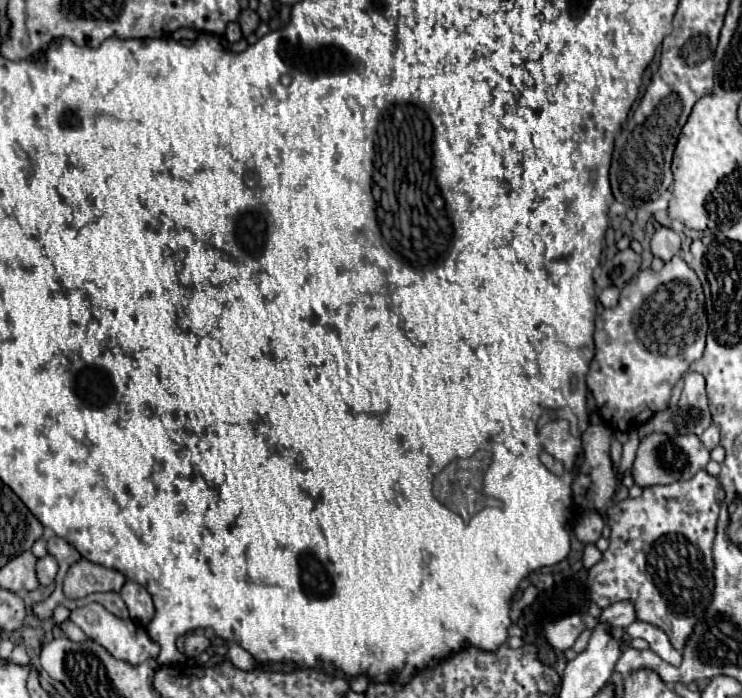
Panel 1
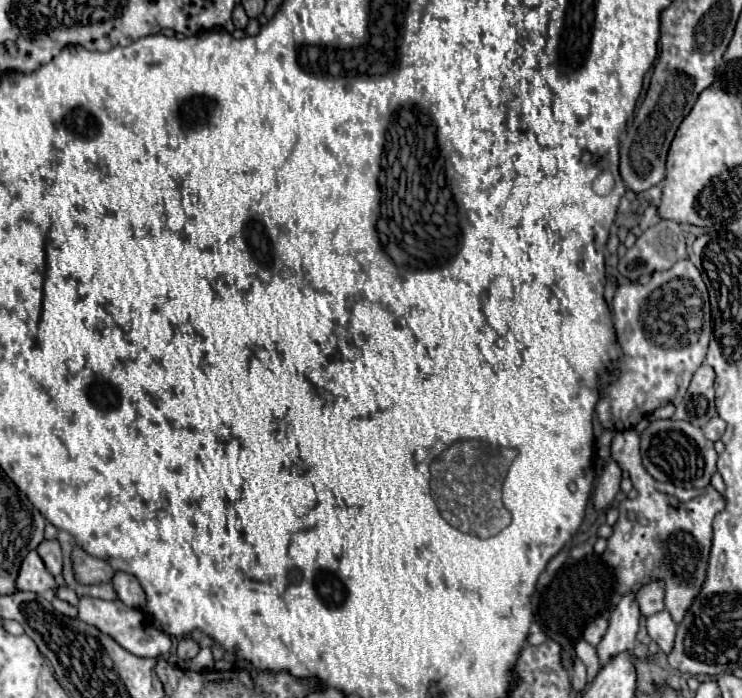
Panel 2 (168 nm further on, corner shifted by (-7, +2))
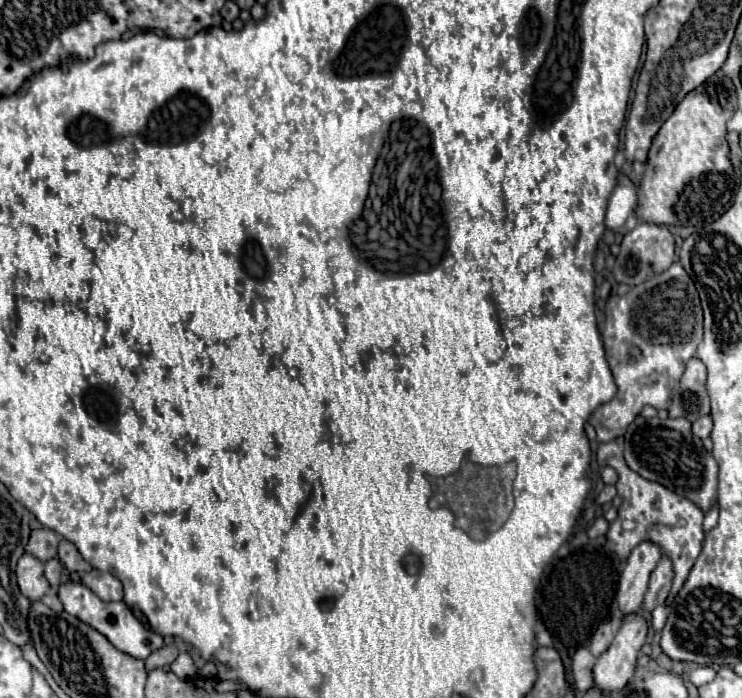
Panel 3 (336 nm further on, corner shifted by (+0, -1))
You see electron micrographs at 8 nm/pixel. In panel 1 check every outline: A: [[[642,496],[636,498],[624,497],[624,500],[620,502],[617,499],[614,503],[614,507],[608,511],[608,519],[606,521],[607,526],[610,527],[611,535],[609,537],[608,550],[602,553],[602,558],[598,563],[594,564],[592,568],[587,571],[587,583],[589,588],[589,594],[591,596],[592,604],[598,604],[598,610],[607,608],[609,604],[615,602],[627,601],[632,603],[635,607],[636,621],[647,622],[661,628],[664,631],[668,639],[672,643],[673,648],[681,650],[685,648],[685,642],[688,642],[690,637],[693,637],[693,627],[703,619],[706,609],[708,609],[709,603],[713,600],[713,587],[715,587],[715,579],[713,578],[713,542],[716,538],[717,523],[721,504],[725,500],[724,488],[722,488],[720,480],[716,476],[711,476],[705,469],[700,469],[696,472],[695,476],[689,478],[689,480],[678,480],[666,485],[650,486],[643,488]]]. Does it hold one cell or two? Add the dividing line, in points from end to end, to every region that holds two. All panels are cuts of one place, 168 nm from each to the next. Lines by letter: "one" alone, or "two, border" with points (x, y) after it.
A: one

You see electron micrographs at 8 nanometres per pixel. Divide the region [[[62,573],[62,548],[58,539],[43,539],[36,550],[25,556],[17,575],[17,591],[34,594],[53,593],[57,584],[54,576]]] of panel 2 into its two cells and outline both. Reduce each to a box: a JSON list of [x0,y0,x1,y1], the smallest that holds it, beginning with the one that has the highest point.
[[36,539,62,577],[17,550,57,595]]

